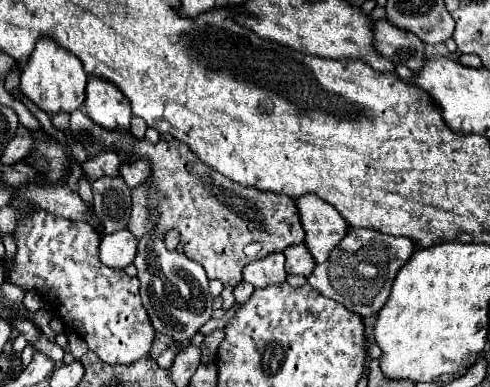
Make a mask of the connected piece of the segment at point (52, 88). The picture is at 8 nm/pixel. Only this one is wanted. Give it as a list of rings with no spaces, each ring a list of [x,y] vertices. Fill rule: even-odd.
[[[39,41],[31,57],[27,59],[25,67],[21,69],[23,95],[49,115],[57,115],[61,111],[65,113],[77,111],[85,101],[87,81],[89,79],[87,79],[87,73],[81,69],[81,61],[77,61],[73,53],[69,53],[67,49],[61,49],[59,45],[53,45],[51,41]]]

